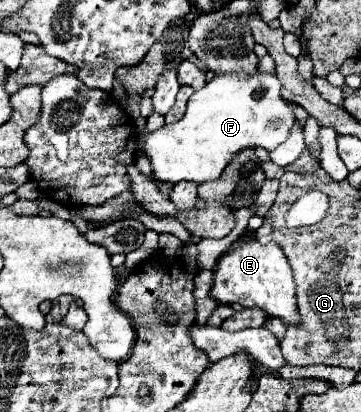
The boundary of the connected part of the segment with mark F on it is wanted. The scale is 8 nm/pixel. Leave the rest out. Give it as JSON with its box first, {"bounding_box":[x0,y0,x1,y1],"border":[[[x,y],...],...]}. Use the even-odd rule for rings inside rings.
{"bounding_box":[141,70,297,184],"border":[[[257,70],[255,74],[215,74],[211,82],[207,82],[201,90],[193,94],[187,102],[187,112],[181,122],[165,124],[155,132],[147,132],[145,128],[141,134],[145,136],[145,150],[147,158],[151,160],[153,178],[165,184],[177,184],[181,180],[193,180],[197,184],[207,180],[217,180],[225,166],[245,148],[265,148],[275,150],[281,142],[287,140],[291,128],[297,124],[293,106],[281,98],[281,82],[275,74]]]}

